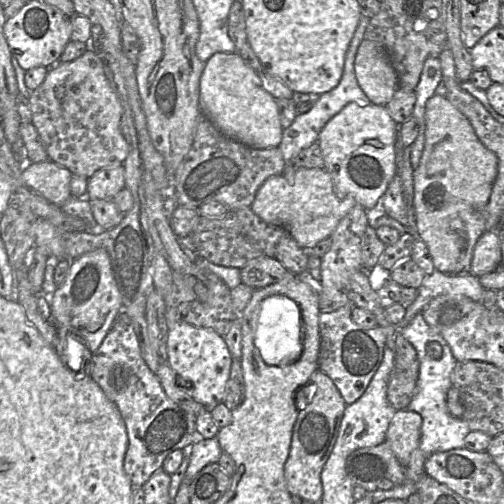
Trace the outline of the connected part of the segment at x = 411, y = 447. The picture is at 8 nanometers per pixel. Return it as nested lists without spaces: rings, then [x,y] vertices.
[[[400,410],[393,416],[386,441],[401,465],[407,467],[411,454],[419,447],[422,417],[414,411]]]

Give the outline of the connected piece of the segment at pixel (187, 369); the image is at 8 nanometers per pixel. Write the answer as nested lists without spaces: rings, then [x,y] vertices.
[[[166,320],[168,326],[168,364],[175,373],[177,385],[207,409],[224,403],[225,387],[230,377],[232,356],[224,337],[210,328],[196,327],[183,321]]]

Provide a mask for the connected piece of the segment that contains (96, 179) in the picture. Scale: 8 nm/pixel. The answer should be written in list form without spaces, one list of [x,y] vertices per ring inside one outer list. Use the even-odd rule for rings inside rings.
[[[105,167],[88,179],[87,195],[90,200],[112,200],[125,187],[125,167]]]

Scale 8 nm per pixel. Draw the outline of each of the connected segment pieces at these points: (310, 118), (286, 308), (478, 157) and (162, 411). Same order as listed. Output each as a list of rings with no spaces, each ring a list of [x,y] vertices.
[[[361,16],[359,24],[355,30],[353,38],[349,44],[344,62],[343,73],[339,84],[329,92],[326,92],[318,97],[315,105],[307,113],[297,114],[294,122],[286,129],[283,129],[282,141],[279,148],[283,154],[285,162],[297,156],[303,149],[310,147],[318,141],[319,134],[327,124],[327,122],[338,114],[348,103],[355,102],[359,106],[367,106],[370,104],[369,99],[360,88],[354,71],[354,61],[356,53],[361,41],[364,39],[364,34],[370,19]]]
[[[284,295],[265,298],[256,319],[254,344],[268,365],[285,366],[298,360],[304,349],[304,328],[298,304]]]
[[[433,95],[425,106],[425,143],[418,166],[413,170],[413,206],[415,211],[416,229],[420,239],[424,241],[430,252],[434,268],[445,274],[458,274],[470,272],[471,259],[474,246],[478,238],[485,232],[485,207],[488,203],[492,185],[498,173],[498,158],[495,153],[488,150],[476,136],[467,118],[445,97]]]
[[[120,312],[99,349],[92,354],[91,377],[101,387],[107,398],[118,408],[128,435],[128,448],[124,457],[124,470],[133,487],[143,487],[147,480],[162,469],[165,458],[175,450],[182,450],[198,441],[197,416],[172,402],[165,394],[157,375],[153,373],[141,355],[140,343],[131,318]]]

